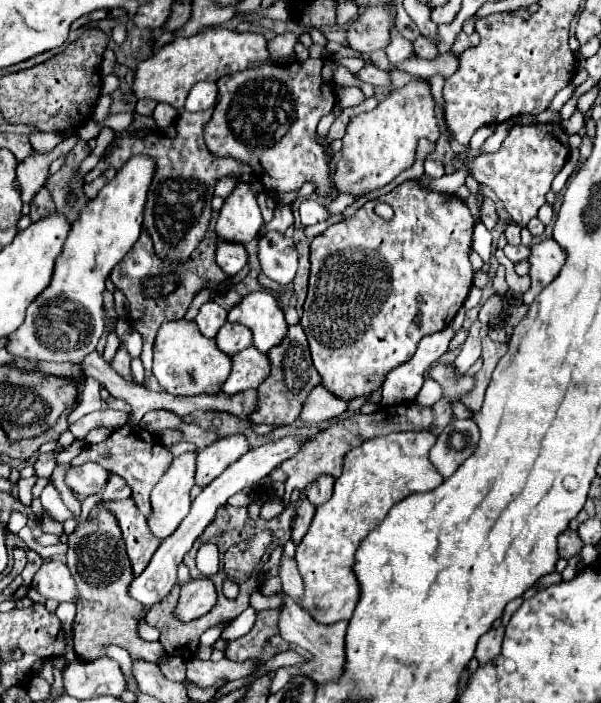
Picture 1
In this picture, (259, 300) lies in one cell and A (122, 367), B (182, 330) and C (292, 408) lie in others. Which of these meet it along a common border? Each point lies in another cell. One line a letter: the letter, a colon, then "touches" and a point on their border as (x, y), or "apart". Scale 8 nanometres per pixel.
A: apart
B: apart
C: touches (281, 343)

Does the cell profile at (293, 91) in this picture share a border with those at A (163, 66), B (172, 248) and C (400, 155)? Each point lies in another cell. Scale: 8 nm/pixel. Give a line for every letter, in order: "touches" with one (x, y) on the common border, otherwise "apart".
A: touches (231, 73)
B: touches (224, 156)
C: touches (331, 186)

